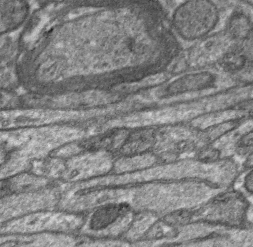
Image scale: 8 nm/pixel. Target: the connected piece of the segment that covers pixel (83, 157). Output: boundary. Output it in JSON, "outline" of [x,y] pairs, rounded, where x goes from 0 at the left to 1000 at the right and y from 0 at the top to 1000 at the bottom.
{"outline":[[[431,603],[332,607],[261,644],[241,733],[253,749],[443,700],[455,623]]]}

